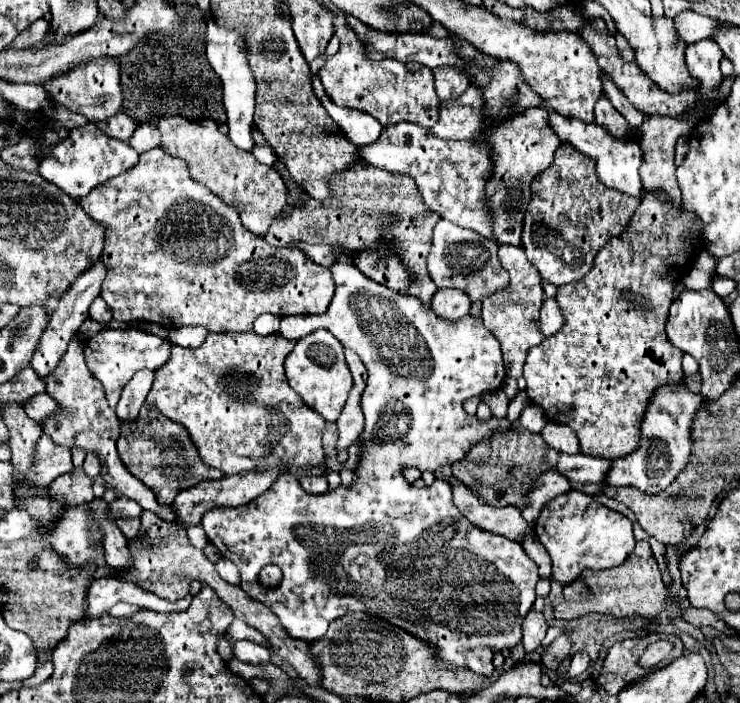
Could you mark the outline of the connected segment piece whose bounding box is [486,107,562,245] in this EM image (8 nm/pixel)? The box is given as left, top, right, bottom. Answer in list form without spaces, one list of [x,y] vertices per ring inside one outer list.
[[[542,107],[528,109],[524,115],[504,121],[496,129],[492,129],[486,139],[488,143],[492,143],[492,151],[496,155],[494,175],[486,185],[486,197],[490,199],[496,217],[496,237],[500,243],[520,245],[522,219],[530,201],[530,183],[538,173],[550,167],[554,153],[562,141],[552,131],[552,127],[548,127],[548,111],[544,111]]]

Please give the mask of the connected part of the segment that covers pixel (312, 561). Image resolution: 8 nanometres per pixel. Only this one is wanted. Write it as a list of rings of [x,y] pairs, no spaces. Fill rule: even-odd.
[[[340,243],[332,245],[332,251],[334,263],[330,271],[336,283],[336,293],[328,311],[324,315],[282,317],[280,335],[298,341],[316,329],[326,329],[346,349],[352,349],[366,365],[368,383],[360,401],[366,421],[358,443],[360,459],[354,471],[354,481],[350,487],[340,483],[324,495],[312,495],[306,493],[298,479],[286,471],[252,503],[244,507],[220,507],[216,511],[206,511],[202,527],[208,539],[218,547],[220,555],[234,561],[240,569],[242,591],[262,603],[268,603],[288,635],[314,641],[326,633],[330,621],[348,611],[364,611],[386,619],[388,623],[428,643],[438,653],[434,659],[436,667],[468,669],[478,675],[492,675],[492,655],[522,641],[522,621],[536,599],[534,585],[538,581],[538,567],[520,543],[474,527],[454,507],[452,487],[448,481],[436,479],[432,485],[416,489],[406,481],[402,469],[415,465],[421,472],[434,473],[439,467],[452,466],[464,459],[472,445],[492,437],[498,429],[512,427],[506,417],[498,419],[492,416],[482,421],[462,409],[464,399],[492,393],[502,387],[506,371],[502,365],[500,343],[484,327],[480,315],[468,313],[458,321],[440,319],[430,305],[420,303],[414,295],[392,291],[386,285],[366,279],[366,275],[354,265],[352,253],[344,251]],[[394,431],[402,431],[402,438],[394,441]],[[352,535],[364,535],[362,545],[352,545]],[[268,563],[278,565],[284,573],[284,579],[276,589],[264,587],[258,579],[260,571]]]

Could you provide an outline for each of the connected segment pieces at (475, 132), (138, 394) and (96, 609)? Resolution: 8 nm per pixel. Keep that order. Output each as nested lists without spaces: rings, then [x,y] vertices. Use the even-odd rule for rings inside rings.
[[[468,87],[460,99],[440,103],[440,119],[430,129],[440,139],[478,139],[482,135],[482,107],[480,89]]]
[[[138,371],[130,379],[130,383],[124,387],[122,397],[116,405],[116,415],[118,415],[120,423],[132,423],[132,419],[136,419],[146,395],[152,387],[152,379],[154,379],[152,371]]]
[[[102,577],[102,579],[96,579],[88,589],[88,617],[102,617],[104,613],[108,613],[112,605],[118,602],[127,602],[159,613],[185,611],[192,599],[193,596],[188,594],[184,599],[169,602],[152,592],[142,591],[132,583],[126,583],[114,577]]]

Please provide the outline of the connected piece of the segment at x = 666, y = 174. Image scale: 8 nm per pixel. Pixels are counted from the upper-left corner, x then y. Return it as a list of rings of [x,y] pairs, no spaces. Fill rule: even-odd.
[[[648,117],[640,127],[638,127],[638,141],[644,151],[644,163],[640,167],[640,177],[644,191],[664,191],[670,201],[680,207],[682,197],[680,197],[680,187],[676,183],[676,163],[674,163],[674,145],[680,135],[690,135],[694,121],[678,121],[670,117]]]

